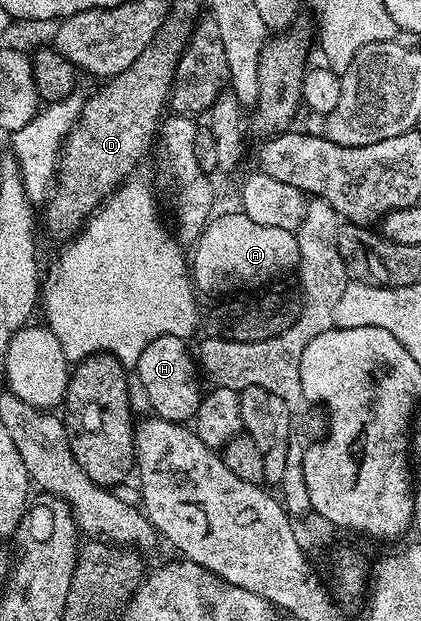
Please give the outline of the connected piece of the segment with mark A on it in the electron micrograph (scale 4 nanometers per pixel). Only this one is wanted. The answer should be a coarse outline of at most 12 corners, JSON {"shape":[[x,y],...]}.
{"shape":[[240,210],[191,252],[198,293],[237,294],[299,265],[294,233]]}

